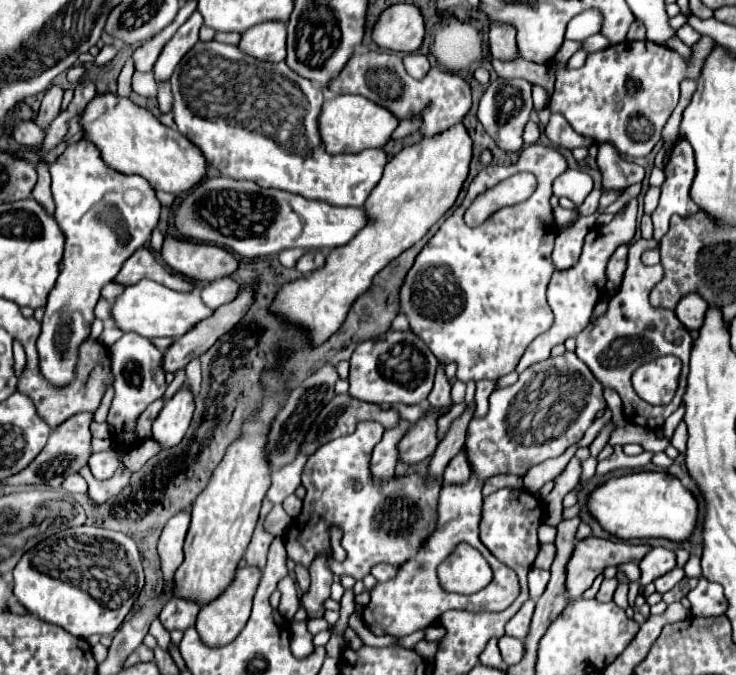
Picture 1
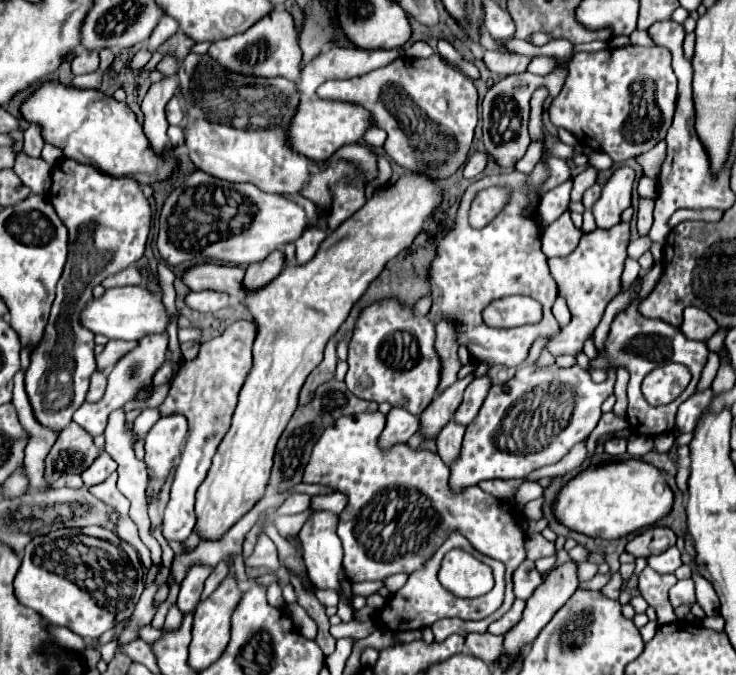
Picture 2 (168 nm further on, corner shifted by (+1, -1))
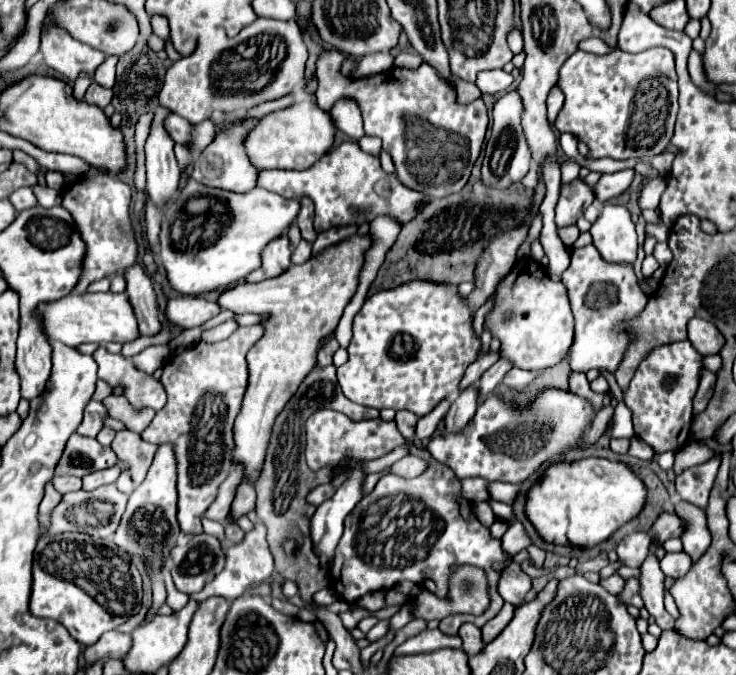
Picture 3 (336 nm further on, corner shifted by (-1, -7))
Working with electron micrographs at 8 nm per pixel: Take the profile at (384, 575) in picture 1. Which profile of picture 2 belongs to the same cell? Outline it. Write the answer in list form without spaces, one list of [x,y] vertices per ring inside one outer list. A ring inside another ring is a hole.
[[[392,574],[384,580],[384,586],[394,594],[396,590],[400,590],[406,584],[406,580],[408,580],[408,574]]]

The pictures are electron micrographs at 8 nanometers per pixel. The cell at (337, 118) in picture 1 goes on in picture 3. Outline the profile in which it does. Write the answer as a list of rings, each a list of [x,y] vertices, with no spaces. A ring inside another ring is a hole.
[[[304,100],[260,118],[254,128],[248,130],[244,138],[244,148],[252,166],[258,170],[306,170],[328,152],[328,148],[332,146],[332,134],[334,122],[330,114],[318,108],[314,102]]]

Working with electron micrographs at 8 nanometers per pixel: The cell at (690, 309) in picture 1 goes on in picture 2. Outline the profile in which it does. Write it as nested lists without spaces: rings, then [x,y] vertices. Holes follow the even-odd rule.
[[[688,306],[684,310],[684,320],[682,320],[680,330],[690,340],[708,340],[718,330],[718,324],[706,310]]]

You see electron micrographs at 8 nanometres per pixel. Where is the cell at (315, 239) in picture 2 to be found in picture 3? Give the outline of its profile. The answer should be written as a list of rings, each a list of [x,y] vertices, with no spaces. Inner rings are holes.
[[[302,196],[300,200],[300,212],[298,212],[298,226],[302,232],[302,238],[308,242],[316,240],[316,232],[312,228],[312,220],[314,220],[314,202],[306,196]]]

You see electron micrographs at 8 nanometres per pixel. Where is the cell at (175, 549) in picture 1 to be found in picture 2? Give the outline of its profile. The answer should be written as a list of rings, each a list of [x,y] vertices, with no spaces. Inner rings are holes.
[[[234,322],[222,336],[200,344],[198,358],[186,362],[174,376],[172,388],[166,400],[160,406],[162,416],[180,412],[188,418],[190,432],[186,446],[180,456],[180,464],[176,468],[176,476],[172,482],[170,502],[164,510],[164,538],[182,542],[186,540],[196,524],[194,518],[194,496],[206,472],[212,464],[212,456],[228,432],[230,418],[234,414],[240,388],[246,382],[248,372],[252,370],[252,342],[256,338],[256,326],[252,322]]]

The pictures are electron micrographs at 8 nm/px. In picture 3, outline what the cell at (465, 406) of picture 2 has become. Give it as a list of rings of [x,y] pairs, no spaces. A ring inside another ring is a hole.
[[[500,358],[492,368],[488,368],[488,370],[482,374],[482,378],[478,380],[478,384],[476,384],[480,396],[486,398],[486,396],[502,382],[504,374],[506,374],[510,368],[514,368],[514,364],[512,364],[510,360],[506,360],[506,358]]]

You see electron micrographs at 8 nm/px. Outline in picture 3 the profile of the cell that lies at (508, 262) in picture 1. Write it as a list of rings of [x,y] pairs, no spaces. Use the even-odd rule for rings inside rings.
[[[520,260],[502,280],[496,306],[486,316],[492,336],[502,342],[502,356],[514,360],[516,368],[544,370],[568,358],[574,342],[574,316],[564,284],[552,282],[534,260]]]

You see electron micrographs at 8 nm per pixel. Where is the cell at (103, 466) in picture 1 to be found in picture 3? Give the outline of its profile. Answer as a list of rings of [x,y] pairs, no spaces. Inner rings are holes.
[[[114,466],[114,468],[106,468],[106,470],[98,470],[98,472],[92,472],[92,474],[86,474],[82,478],[82,490],[94,490],[98,486],[104,486],[104,484],[112,484],[116,482],[120,474],[120,468]]]

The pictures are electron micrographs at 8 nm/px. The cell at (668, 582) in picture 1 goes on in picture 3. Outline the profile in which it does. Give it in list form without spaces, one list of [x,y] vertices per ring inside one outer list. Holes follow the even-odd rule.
[[[648,554],[648,558],[642,564],[642,598],[646,604],[646,610],[650,616],[654,616],[656,624],[662,630],[672,630],[674,628],[674,618],[666,612],[664,608],[664,572],[660,570],[660,562],[654,554]]]

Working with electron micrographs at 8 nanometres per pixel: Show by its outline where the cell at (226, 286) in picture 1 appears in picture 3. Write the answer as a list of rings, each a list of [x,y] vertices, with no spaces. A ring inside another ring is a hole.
[[[178,296],[178,298],[172,298],[166,306],[166,318],[182,330],[202,326],[204,322],[214,318],[218,312],[220,312],[220,306],[216,302],[204,300],[200,296],[194,296],[194,298]]]

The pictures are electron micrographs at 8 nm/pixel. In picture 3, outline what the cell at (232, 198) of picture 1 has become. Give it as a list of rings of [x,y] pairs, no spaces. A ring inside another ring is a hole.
[[[190,178],[188,186],[174,198],[174,204],[170,204],[162,218],[160,258],[170,286],[184,296],[200,296],[206,292],[226,290],[228,286],[242,282],[252,270],[260,268],[262,248],[274,240],[274,236],[284,234],[296,216],[298,200],[288,200],[262,188],[252,188],[246,194],[234,194],[218,188],[206,188]]]

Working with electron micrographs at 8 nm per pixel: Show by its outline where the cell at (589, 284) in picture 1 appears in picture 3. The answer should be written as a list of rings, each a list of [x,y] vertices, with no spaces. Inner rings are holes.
[[[590,244],[586,248],[574,248],[572,250],[572,262],[568,270],[560,276],[562,284],[568,288],[570,294],[570,304],[572,304],[572,314],[576,320],[576,338],[574,338],[574,348],[570,350],[570,366],[574,372],[588,372],[590,368],[604,370],[614,374],[632,342],[632,328],[630,322],[642,312],[642,308],[648,304],[648,296],[638,288],[636,274],[630,268],[630,264],[606,264],[600,256],[598,250]]]

